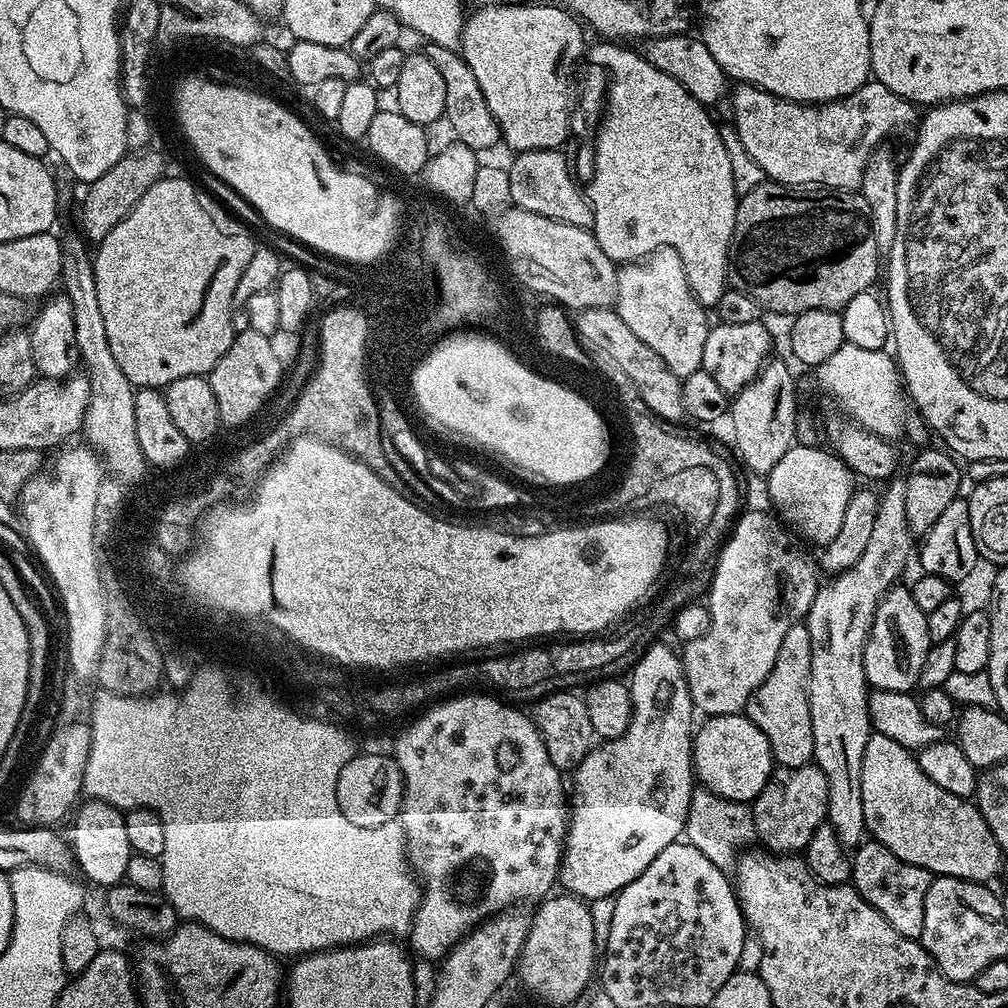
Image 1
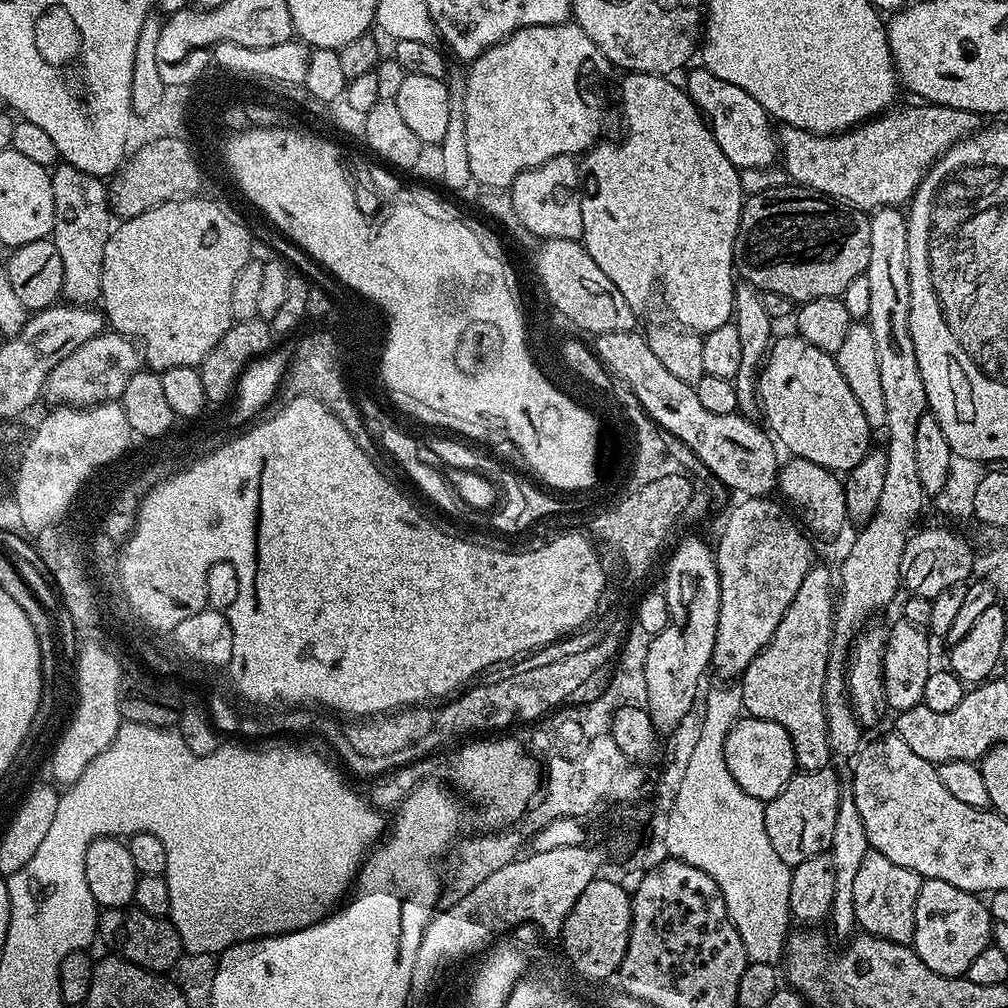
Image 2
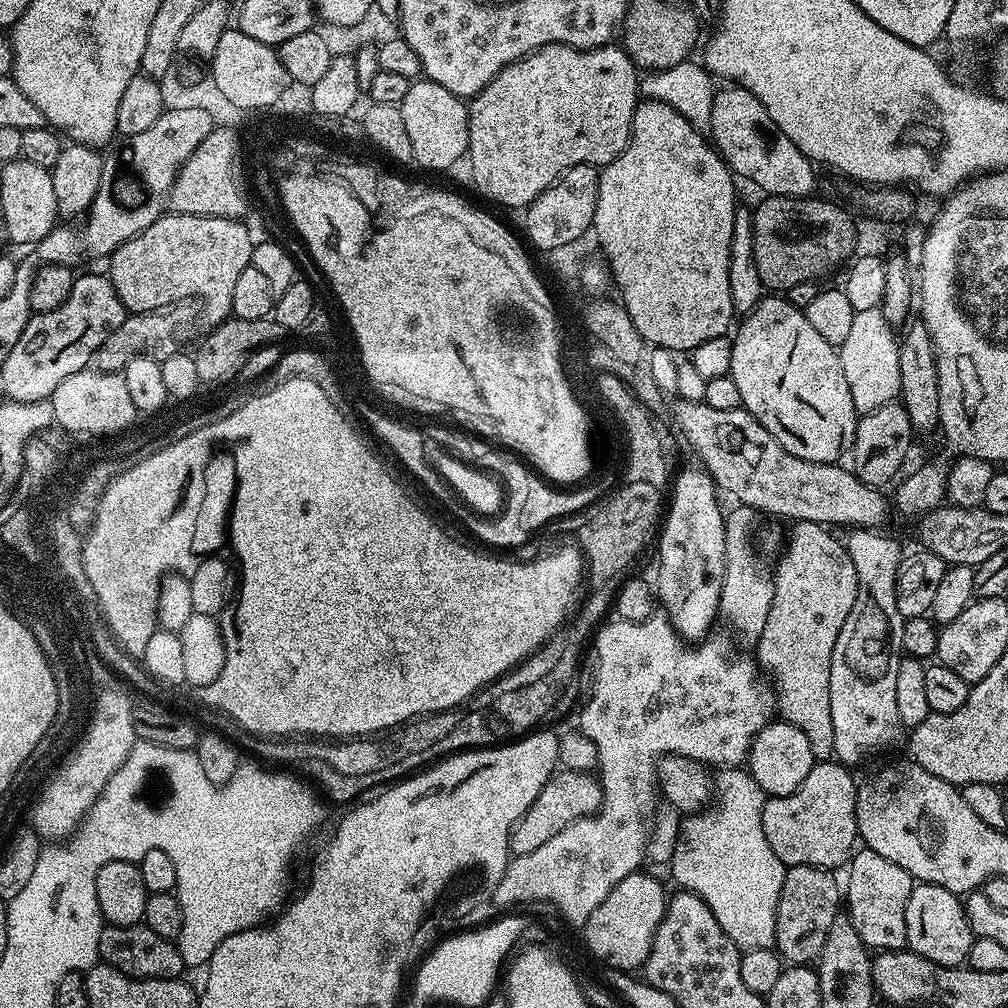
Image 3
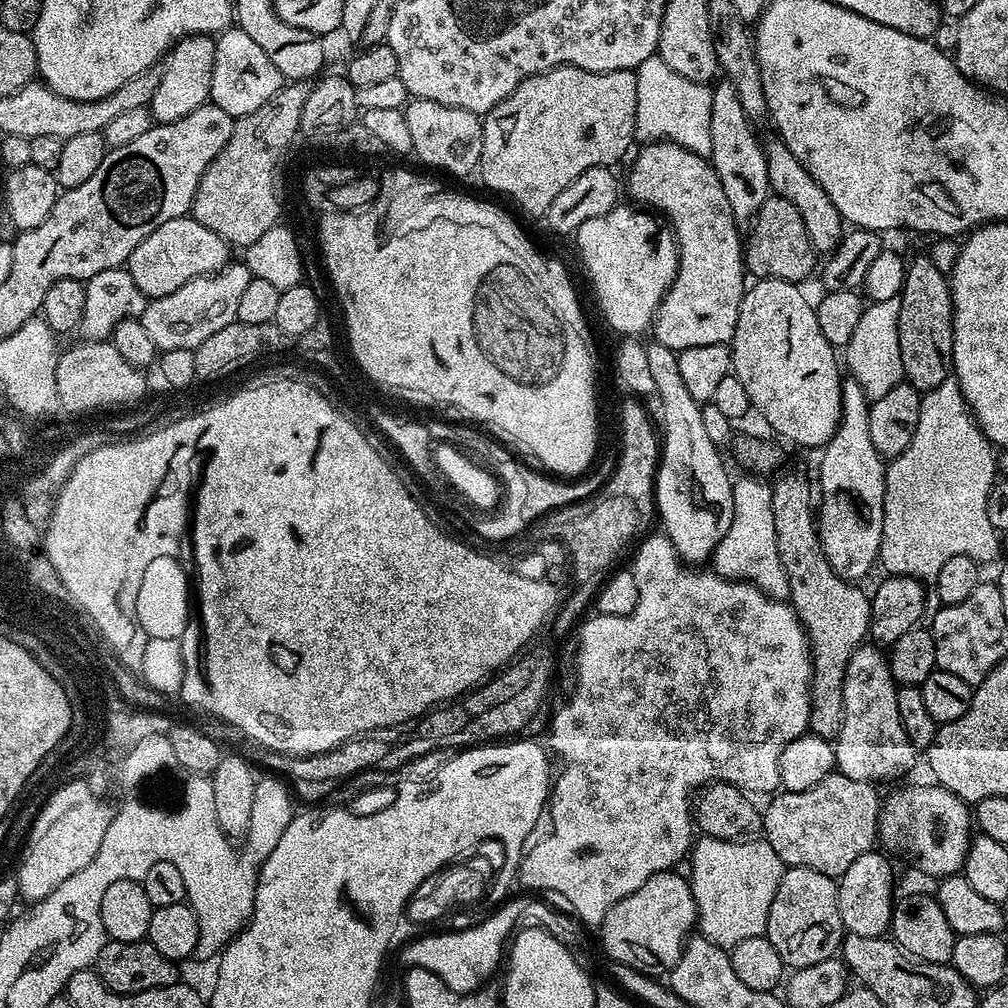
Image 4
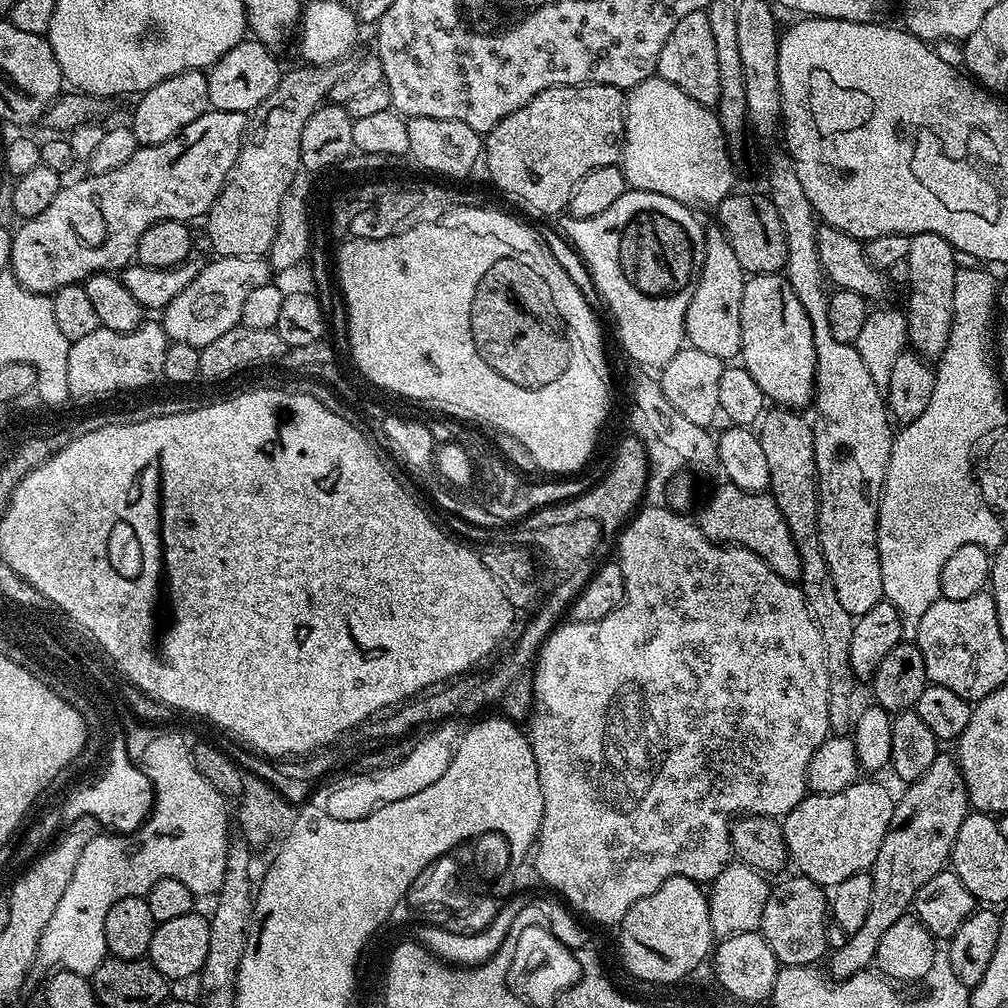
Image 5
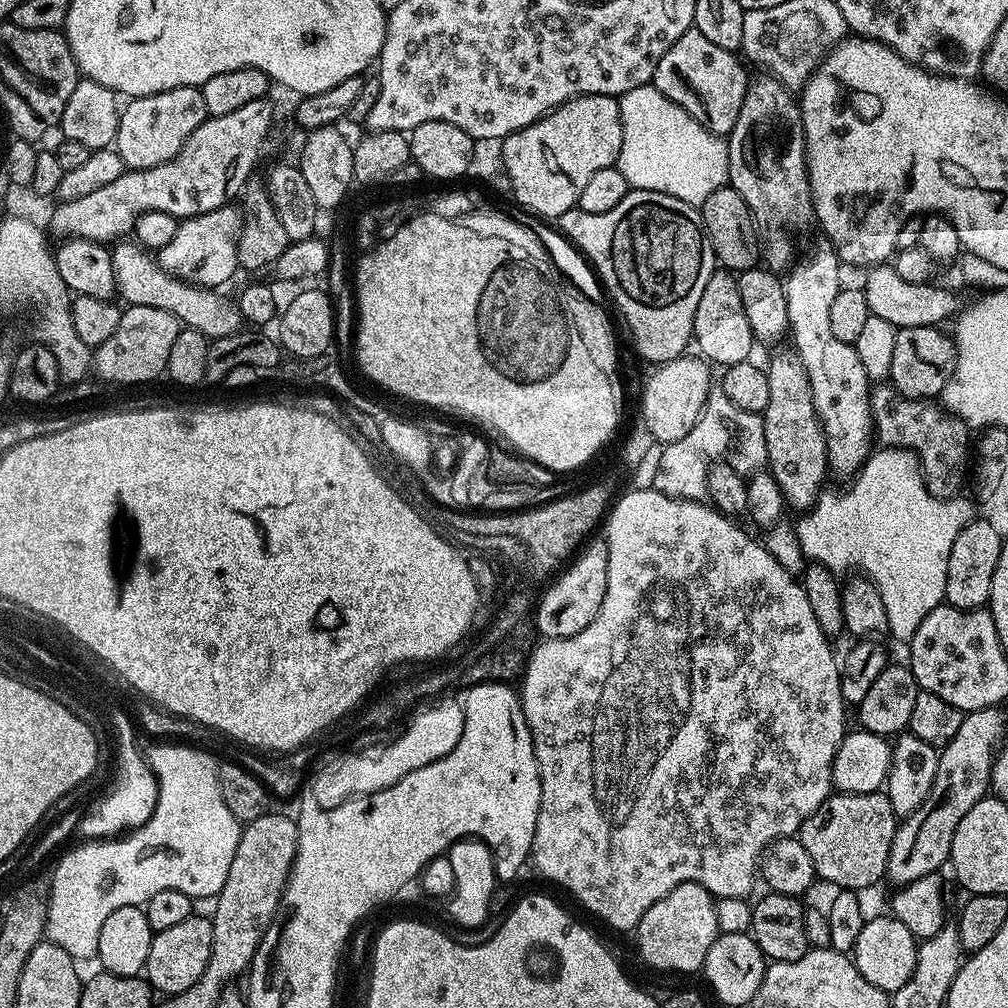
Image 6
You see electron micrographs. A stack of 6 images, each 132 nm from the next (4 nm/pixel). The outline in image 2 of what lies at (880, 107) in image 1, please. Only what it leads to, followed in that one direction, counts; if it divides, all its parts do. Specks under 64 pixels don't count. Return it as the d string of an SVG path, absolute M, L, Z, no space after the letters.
M927 102L912 103L916 104L908 104L904 109L893 106L847 132L821 134L781 127L778 156L782 164L784 160L784 168L792 179L789 181L861 210L907 205L933 162L949 146L982 127L979 112Z

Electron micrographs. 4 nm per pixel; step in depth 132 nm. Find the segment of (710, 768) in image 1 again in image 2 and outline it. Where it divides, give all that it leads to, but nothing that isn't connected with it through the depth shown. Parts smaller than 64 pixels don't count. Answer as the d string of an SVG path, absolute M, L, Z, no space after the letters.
M740 718L726 734L724 752L726 767L734 781L746 794L763 802L775 798L797 771L790 734L786 734L778 722Z

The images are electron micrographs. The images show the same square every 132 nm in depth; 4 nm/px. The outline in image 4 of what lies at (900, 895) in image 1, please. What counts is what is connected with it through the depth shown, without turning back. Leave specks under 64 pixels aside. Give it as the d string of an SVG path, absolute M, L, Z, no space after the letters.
M873 850L854 858L850 870L838 877L838 906L842 914L845 933L862 938L884 936L892 926L892 864L883 851Z

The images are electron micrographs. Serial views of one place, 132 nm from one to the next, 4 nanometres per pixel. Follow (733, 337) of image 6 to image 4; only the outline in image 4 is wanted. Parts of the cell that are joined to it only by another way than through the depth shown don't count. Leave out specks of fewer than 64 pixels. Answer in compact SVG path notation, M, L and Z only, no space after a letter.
M648 142L641 148L644 149L637 154L636 161L628 172L627 195L629 192L637 200L633 200L637 205L655 210L667 221L675 235L676 247L680 250L680 269L676 271L668 293L656 307L651 335L656 335L653 336L655 343L671 348L677 354L694 346L728 344L736 329L738 310L746 291L746 265L742 232L734 214L730 214L730 202L726 202L726 194L722 194L722 182L718 182L718 174L705 157L686 150L681 144Z

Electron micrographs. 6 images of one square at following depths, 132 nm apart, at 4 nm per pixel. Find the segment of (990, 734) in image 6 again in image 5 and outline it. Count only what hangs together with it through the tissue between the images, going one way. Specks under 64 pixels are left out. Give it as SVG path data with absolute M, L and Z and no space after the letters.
M938 754L934 762L930 762L930 770L926 770L926 774L922 774L922 778L913 784L907 785L908 793L895 801L888 833L886 838L882 838L878 858L870 869L874 890L866 922L862 922L857 932L851 933L840 949L827 957L826 972L833 981L869 971L876 963L876 951L878 942L882 942L882 934L886 934L886 930L890 930L898 918L909 915L916 892L922 890L922 886L926 886L934 874L945 871L958 826L962 826L970 811L968 791L959 763L951 755L948 756Z

